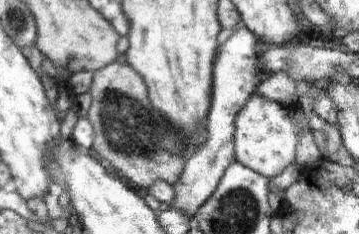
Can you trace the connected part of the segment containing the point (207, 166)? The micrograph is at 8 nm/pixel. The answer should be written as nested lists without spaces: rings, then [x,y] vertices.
[[[243,25],[238,26],[225,37],[230,37],[220,51],[218,63],[214,65],[212,81],[212,107],[205,123],[205,140],[192,148],[185,161],[184,172],[176,183],[174,202],[171,207],[183,210],[193,218],[195,212],[211,197],[226,169],[235,161],[234,129],[235,118],[247,100],[257,91],[256,74],[261,66],[258,61],[260,42]]]

